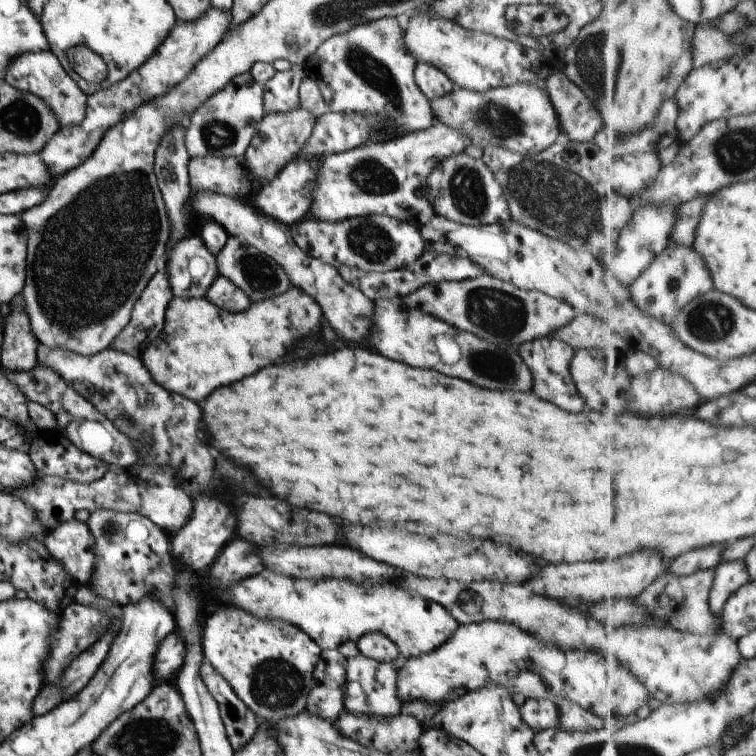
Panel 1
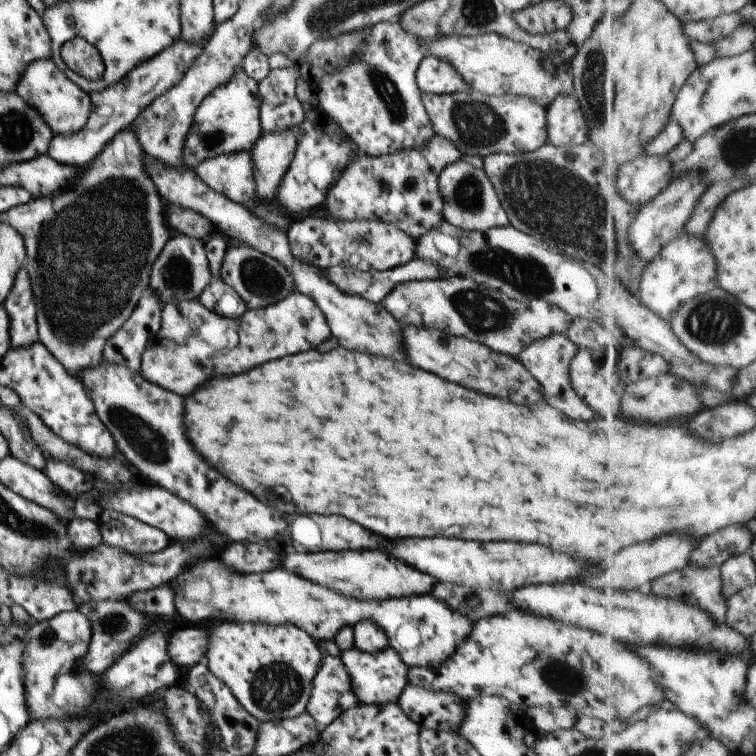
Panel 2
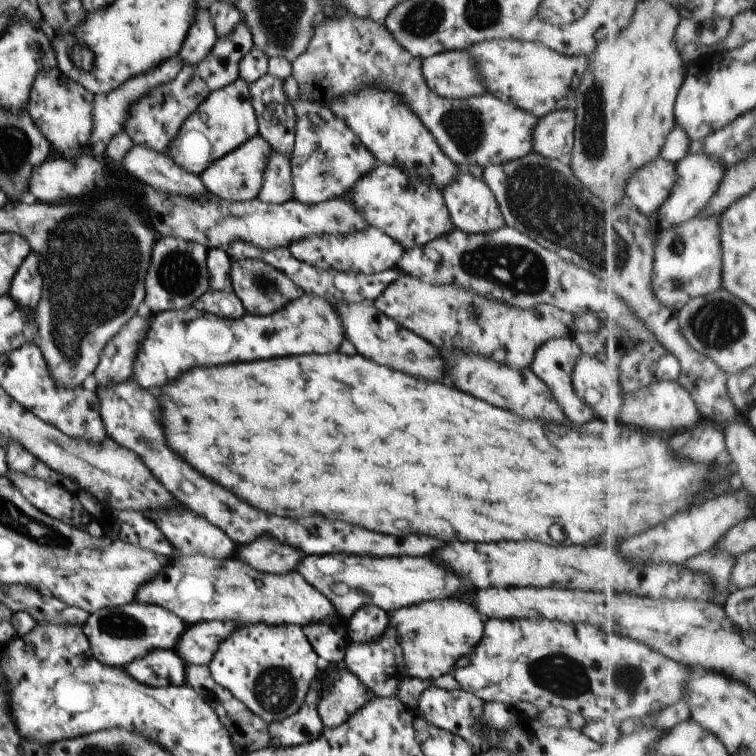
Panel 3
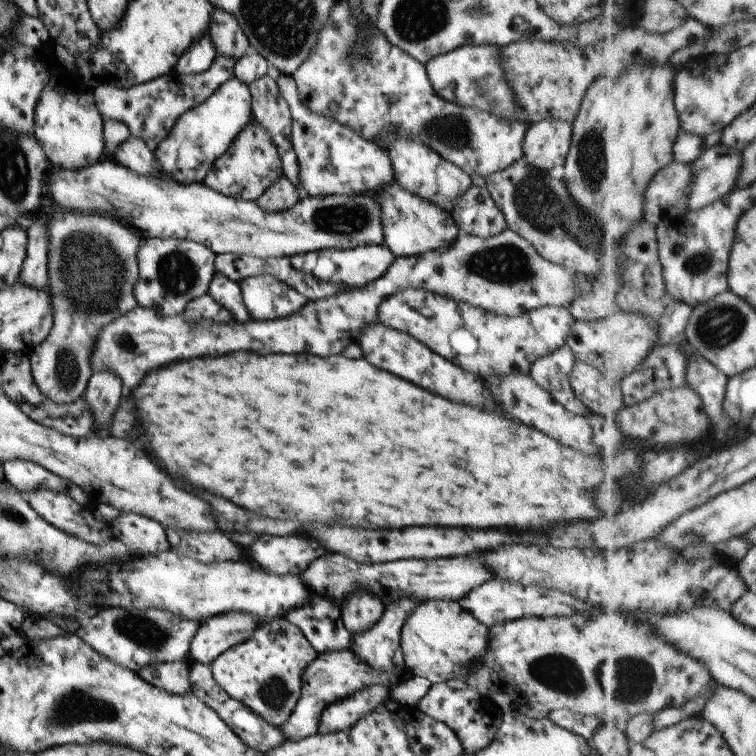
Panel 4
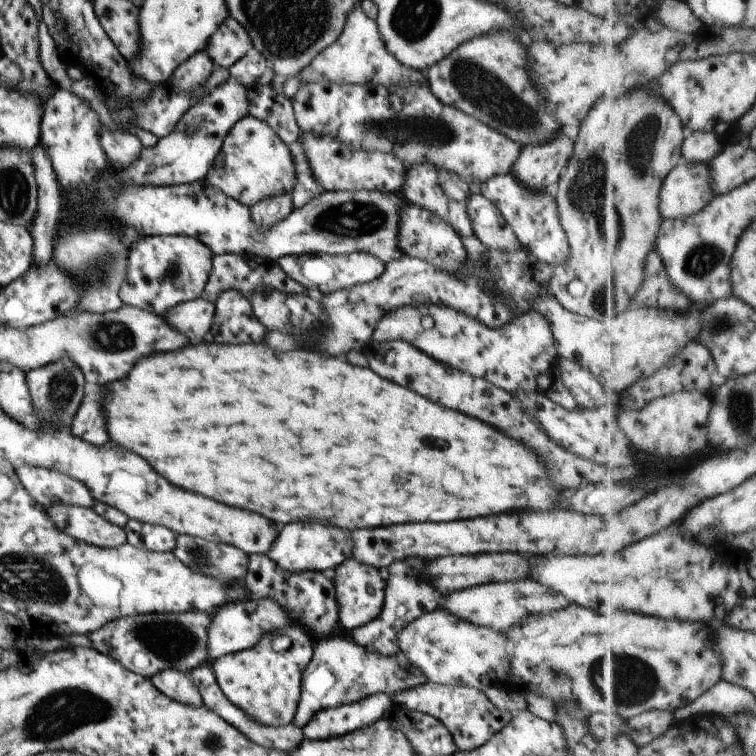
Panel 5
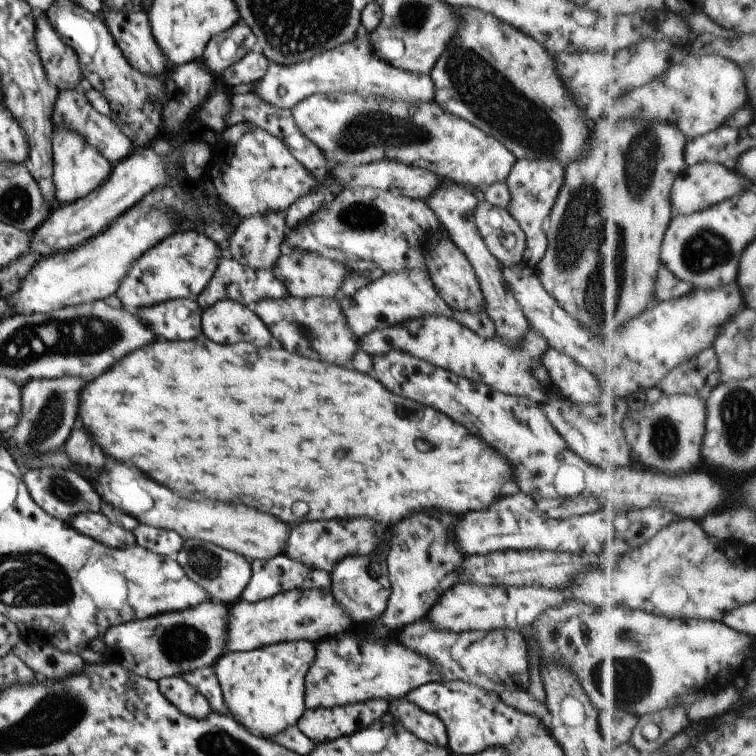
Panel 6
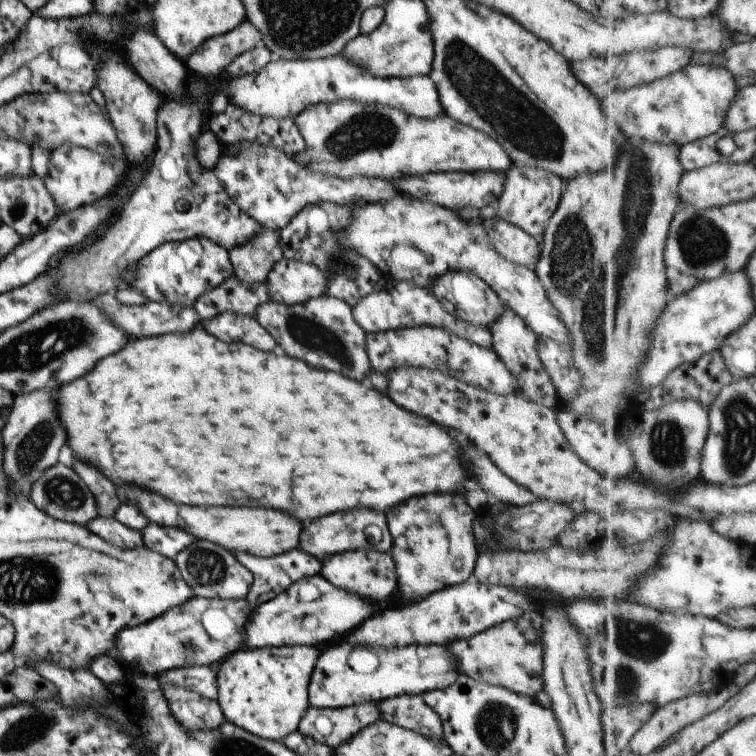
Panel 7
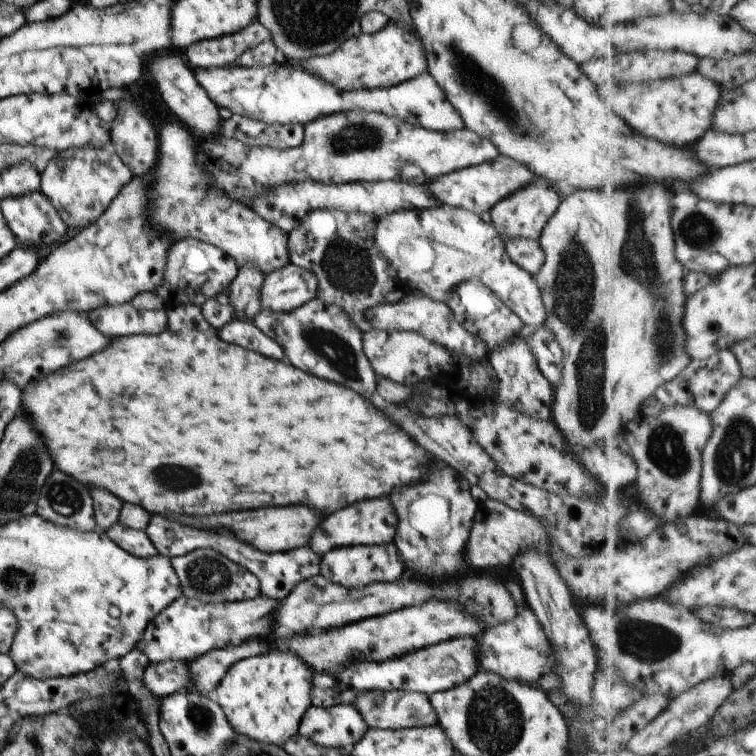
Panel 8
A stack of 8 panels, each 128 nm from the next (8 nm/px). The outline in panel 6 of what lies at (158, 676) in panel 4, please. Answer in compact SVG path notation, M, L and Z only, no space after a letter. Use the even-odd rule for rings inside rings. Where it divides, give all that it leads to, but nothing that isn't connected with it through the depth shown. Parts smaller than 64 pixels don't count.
M171 676L164 677L158 681L160 692L174 705L178 710L189 716L202 720L208 718L213 712L210 703L205 696L198 693L182 677Z

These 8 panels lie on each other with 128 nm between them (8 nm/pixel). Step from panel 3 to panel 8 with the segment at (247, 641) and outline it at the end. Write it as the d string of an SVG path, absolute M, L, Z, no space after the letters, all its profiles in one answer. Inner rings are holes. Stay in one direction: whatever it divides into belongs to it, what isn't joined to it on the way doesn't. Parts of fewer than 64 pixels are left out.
M271 649L240 662L234 662L217 685L218 705L232 729L252 740L284 747L299 733L301 720L312 705L312 668L294 652Z

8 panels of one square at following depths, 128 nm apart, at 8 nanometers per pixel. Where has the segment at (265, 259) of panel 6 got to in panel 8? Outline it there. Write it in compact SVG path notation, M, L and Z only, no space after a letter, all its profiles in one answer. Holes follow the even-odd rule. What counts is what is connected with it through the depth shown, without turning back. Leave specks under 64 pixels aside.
M254 264L237 268L236 277L227 289L230 304L234 306L235 318L253 320L260 312L260 292L265 276L264 272L260 272L260 268L254 268Z

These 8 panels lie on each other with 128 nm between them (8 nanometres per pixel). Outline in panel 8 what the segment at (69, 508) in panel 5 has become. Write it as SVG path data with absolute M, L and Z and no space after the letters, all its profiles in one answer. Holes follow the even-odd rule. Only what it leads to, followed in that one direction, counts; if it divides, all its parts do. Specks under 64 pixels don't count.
M116 522L112 528L105 531L105 534L114 544L133 556L150 558L150 556L159 555L158 550L144 531L127 528L120 522Z

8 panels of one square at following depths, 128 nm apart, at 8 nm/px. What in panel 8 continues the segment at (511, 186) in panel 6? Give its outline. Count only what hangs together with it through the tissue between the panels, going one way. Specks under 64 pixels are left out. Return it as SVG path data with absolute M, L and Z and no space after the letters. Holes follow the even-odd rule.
M534 174L534 180L530 180L528 186L524 186L522 190L516 190L514 194L510 194L501 202L498 202L491 209L490 216L500 236L539 240L542 230L546 227L548 220L556 213L560 202L560 196L552 188L552 182L548 182L546 178Z

